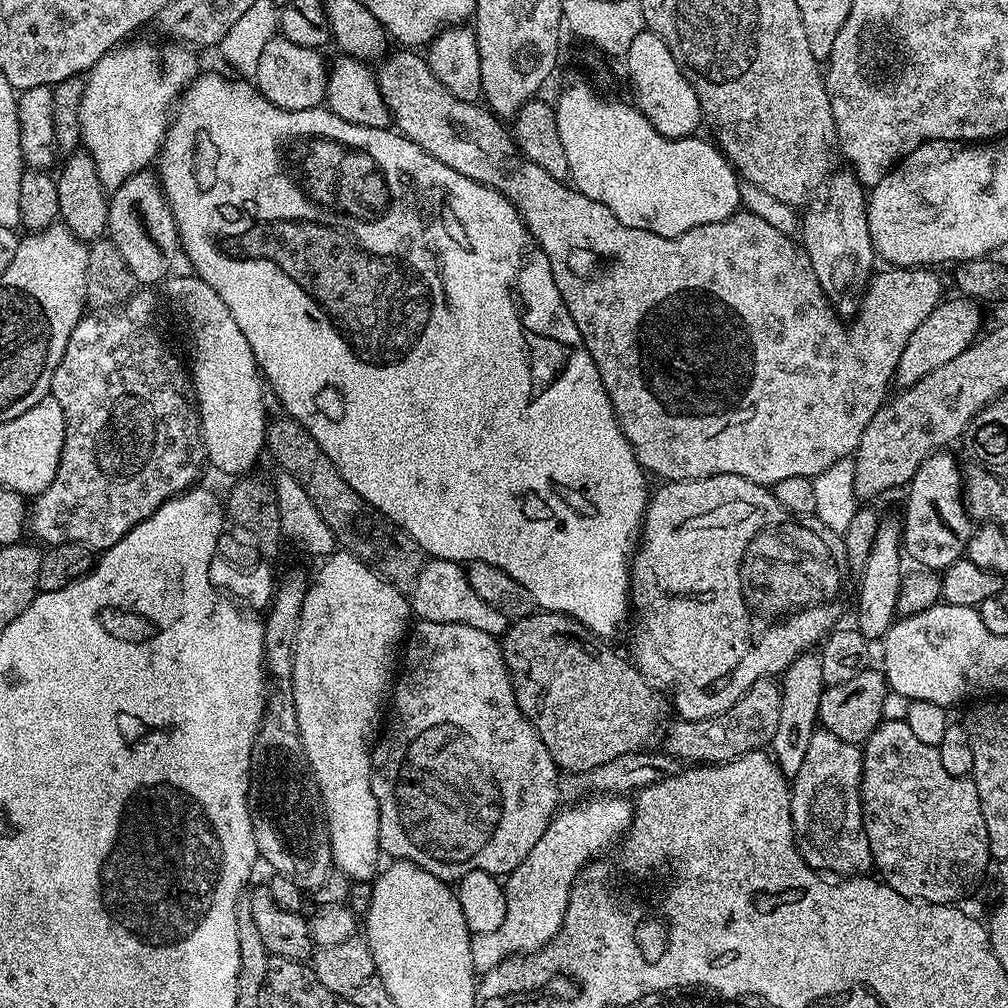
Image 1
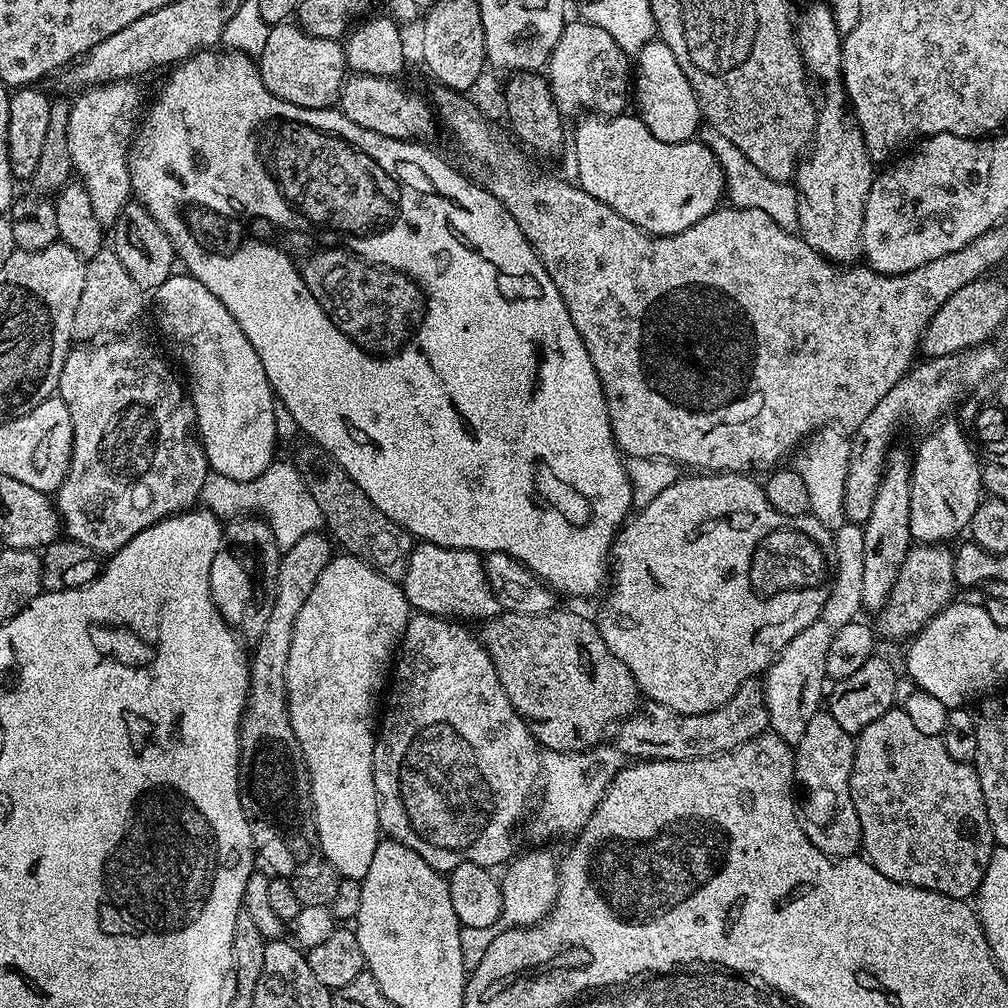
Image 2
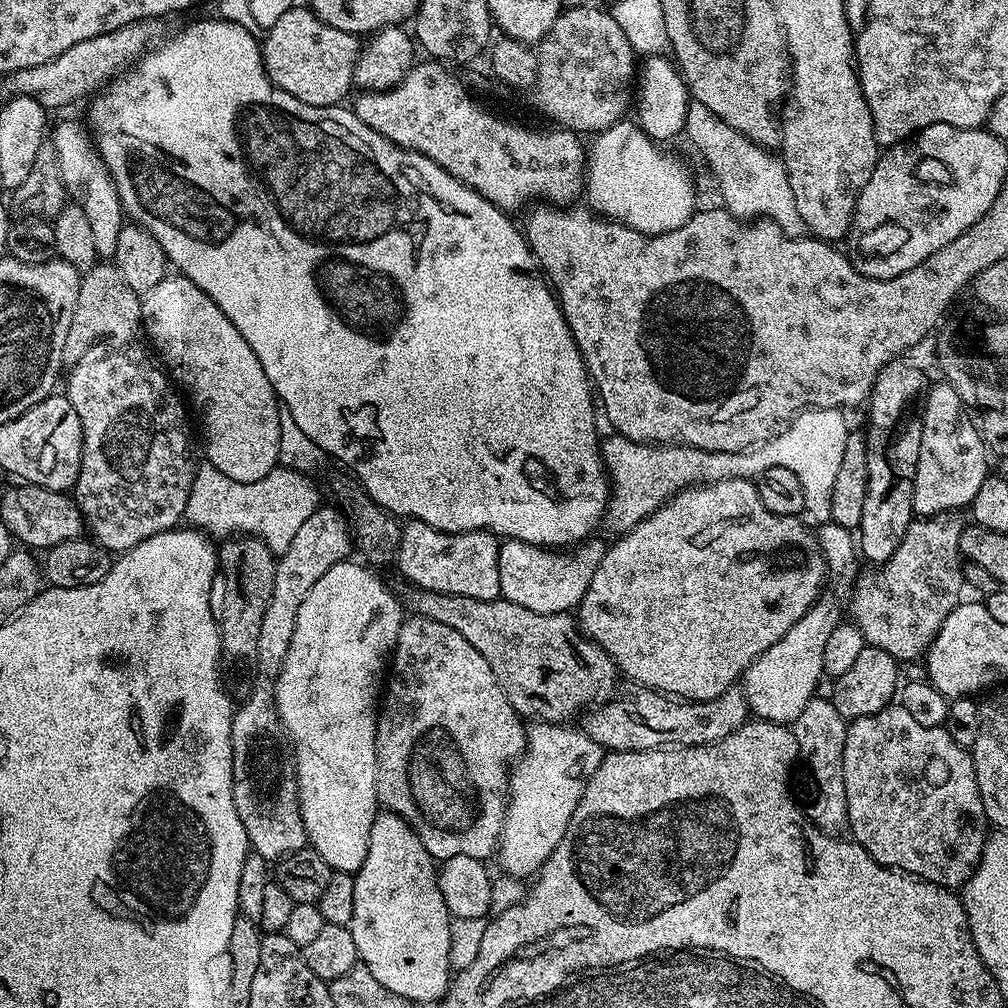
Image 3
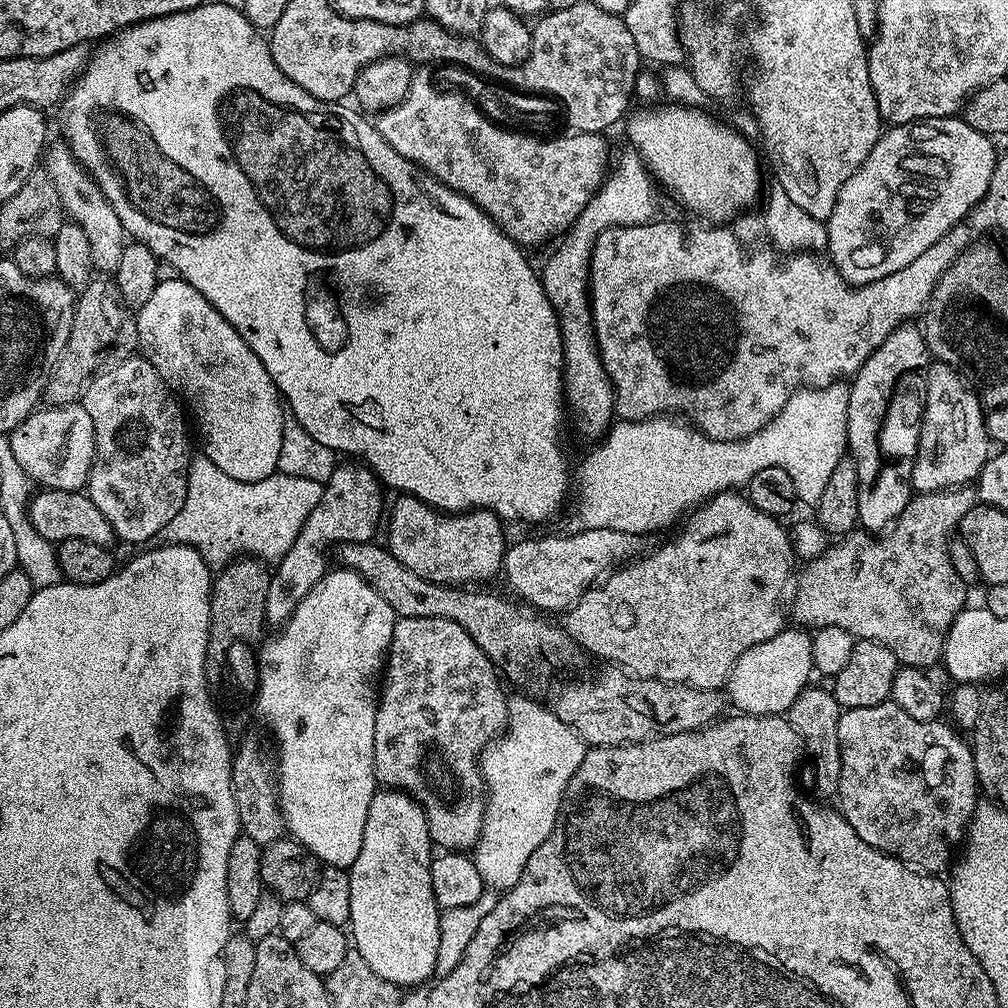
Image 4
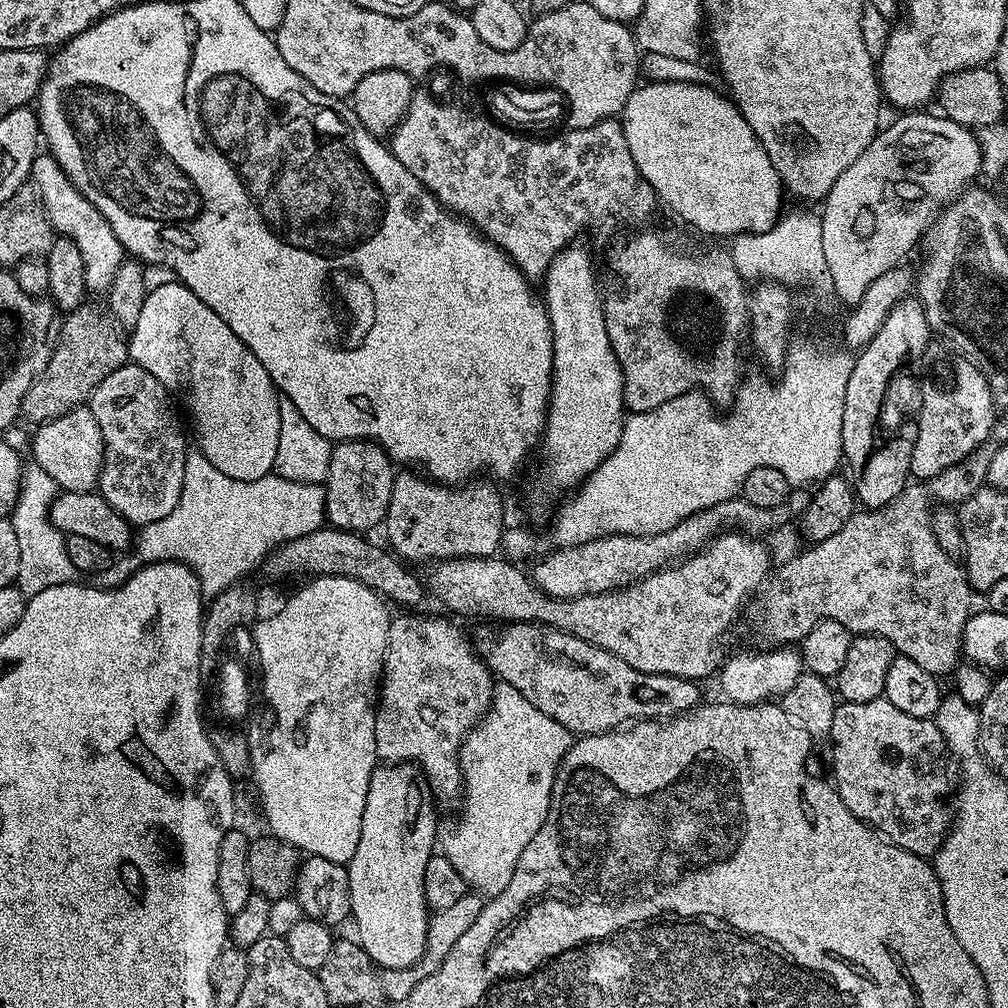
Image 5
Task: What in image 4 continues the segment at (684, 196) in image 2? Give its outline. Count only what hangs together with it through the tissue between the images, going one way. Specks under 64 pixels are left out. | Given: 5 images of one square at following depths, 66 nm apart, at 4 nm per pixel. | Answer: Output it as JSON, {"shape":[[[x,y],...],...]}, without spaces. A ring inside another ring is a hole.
{"shape":[[[627,150],[620,157],[615,157],[610,171],[604,178],[604,184],[592,198],[586,210],[572,224],[571,229],[559,237],[556,252],[548,256],[548,261],[542,268],[544,289],[554,306],[557,316],[560,318],[560,333],[564,343],[564,398],[570,409],[570,416],[576,419],[576,428],[584,436],[596,436],[600,438],[607,433],[614,420],[614,394],[612,383],[606,374],[606,370],[600,361],[600,354],[596,351],[596,335],[592,329],[592,306],[590,303],[588,288],[588,271],[592,265],[592,247],[594,242],[605,232],[607,228],[625,228],[631,224],[646,224],[657,219],[656,190],[654,177],[644,166],[644,161],[636,155],[635,151]]]}

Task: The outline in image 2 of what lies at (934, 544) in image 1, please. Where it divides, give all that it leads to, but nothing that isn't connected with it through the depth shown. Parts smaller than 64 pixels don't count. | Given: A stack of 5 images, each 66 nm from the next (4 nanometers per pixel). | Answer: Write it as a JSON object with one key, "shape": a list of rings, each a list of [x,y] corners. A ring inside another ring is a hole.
{"shape":[[[952,419],[939,421],[926,434],[910,468],[910,530],[913,539],[922,544],[946,542],[962,528],[967,529],[984,494],[982,466],[972,450],[973,443],[963,425]]]}

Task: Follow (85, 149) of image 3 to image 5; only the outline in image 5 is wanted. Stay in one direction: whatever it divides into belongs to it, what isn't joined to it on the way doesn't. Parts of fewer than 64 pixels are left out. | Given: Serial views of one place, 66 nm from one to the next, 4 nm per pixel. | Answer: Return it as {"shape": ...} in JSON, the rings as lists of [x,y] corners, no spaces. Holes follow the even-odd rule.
{"shape":[[[51,154],[36,155],[32,163],[30,184],[31,187],[36,187],[35,195],[44,209],[44,215],[52,223],[53,229],[59,235],[70,238],[74,246],[78,246],[78,251],[82,254],[82,266],[86,266],[88,292],[107,293],[108,287],[114,282],[114,274],[118,274],[120,265],[126,259],[122,242],[118,242],[118,234],[114,234],[110,222],[102,218],[102,214],[98,214],[96,207],[76,189],[74,182],[66,178],[62,166],[58,166],[58,162]]]}

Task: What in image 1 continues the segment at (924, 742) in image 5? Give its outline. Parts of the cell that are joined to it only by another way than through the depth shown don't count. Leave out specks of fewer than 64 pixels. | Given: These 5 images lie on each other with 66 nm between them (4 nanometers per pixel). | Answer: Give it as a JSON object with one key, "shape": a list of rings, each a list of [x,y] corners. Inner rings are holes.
{"shape":[[[884,720],[878,725],[862,745],[862,774],[860,775],[860,809],[864,815],[864,833],[868,839],[868,846],[872,851],[872,863],[875,871],[880,871],[883,883],[905,900],[914,900],[924,906],[956,906],[961,903],[967,892],[976,888],[976,883],[984,876],[988,864],[992,860],[990,838],[986,830],[986,818],[982,814],[982,802],[978,798],[975,780],[968,776],[951,776],[946,774],[942,766],[942,758],[938,758],[938,747],[935,744],[921,742],[910,730],[910,726],[903,720]]]}

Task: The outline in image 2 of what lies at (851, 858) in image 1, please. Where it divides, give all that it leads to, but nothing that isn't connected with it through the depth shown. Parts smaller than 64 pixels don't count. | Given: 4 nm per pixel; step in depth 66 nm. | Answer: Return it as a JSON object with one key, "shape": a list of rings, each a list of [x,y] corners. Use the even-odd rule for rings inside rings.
{"shape":[[[826,710],[816,712],[802,733],[802,738],[794,746],[794,780],[804,793],[798,796],[798,819],[800,829],[806,838],[819,852],[825,852],[833,858],[857,855],[861,851],[860,823],[858,810],[854,810],[854,802],[850,794],[850,774],[852,773],[853,733],[842,730],[838,722]]]}

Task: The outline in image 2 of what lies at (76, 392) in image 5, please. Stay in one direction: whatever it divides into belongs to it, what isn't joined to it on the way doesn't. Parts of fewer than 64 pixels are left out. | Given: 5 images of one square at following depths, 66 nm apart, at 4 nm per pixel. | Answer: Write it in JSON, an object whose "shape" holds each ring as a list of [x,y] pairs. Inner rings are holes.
{"shape":[[[111,248],[100,249],[98,254],[89,257],[85,270],[85,285],[82,286],[81,299],[74,310],[72,336],[78,342],[92,339],[95,341],[106,332],[128,327],[139,316],[144,296],[143,289],[130,277]]]}

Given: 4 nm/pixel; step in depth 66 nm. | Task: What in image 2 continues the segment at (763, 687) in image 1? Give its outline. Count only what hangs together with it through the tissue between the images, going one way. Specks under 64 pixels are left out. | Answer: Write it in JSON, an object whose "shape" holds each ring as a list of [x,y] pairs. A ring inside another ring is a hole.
{"shape":[[[756,678],[746,681],[734,694],[734,698],[706,714],[683,716],[666,706],[654,703],[649,703],[647,707],[645,712],[637,711],[619,725],[620,733],[614,744],[625,757],[699,760],[701,756],[718,756],[722,752],[731,752],[770,728],[762,684]]]}

